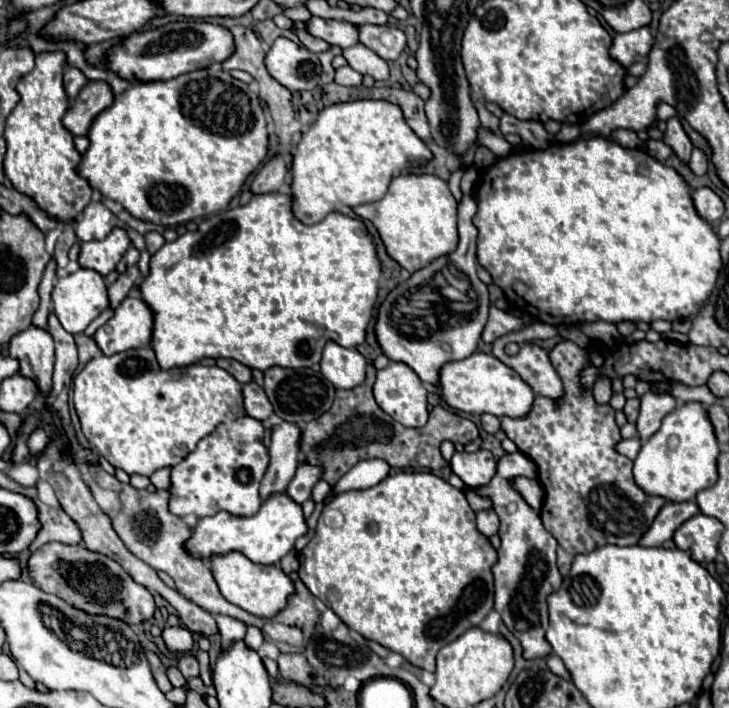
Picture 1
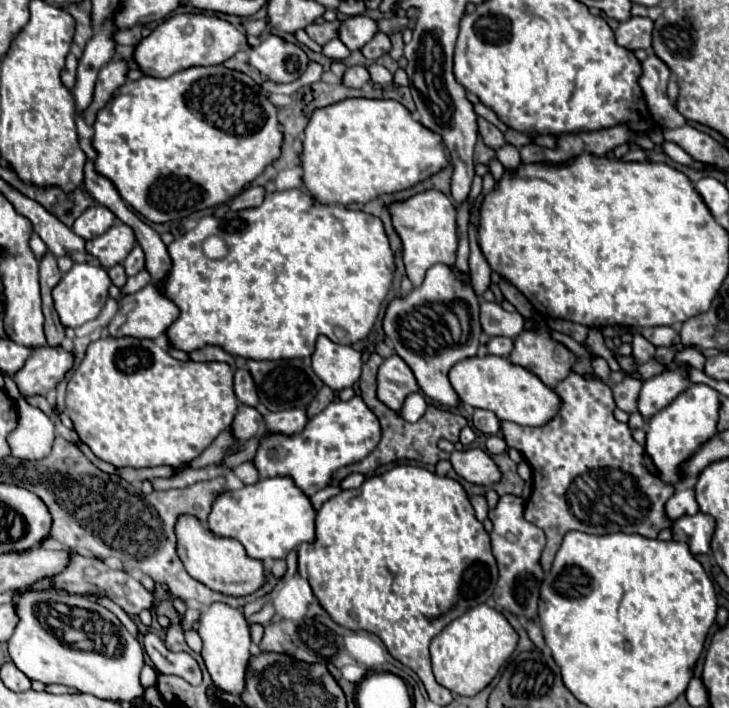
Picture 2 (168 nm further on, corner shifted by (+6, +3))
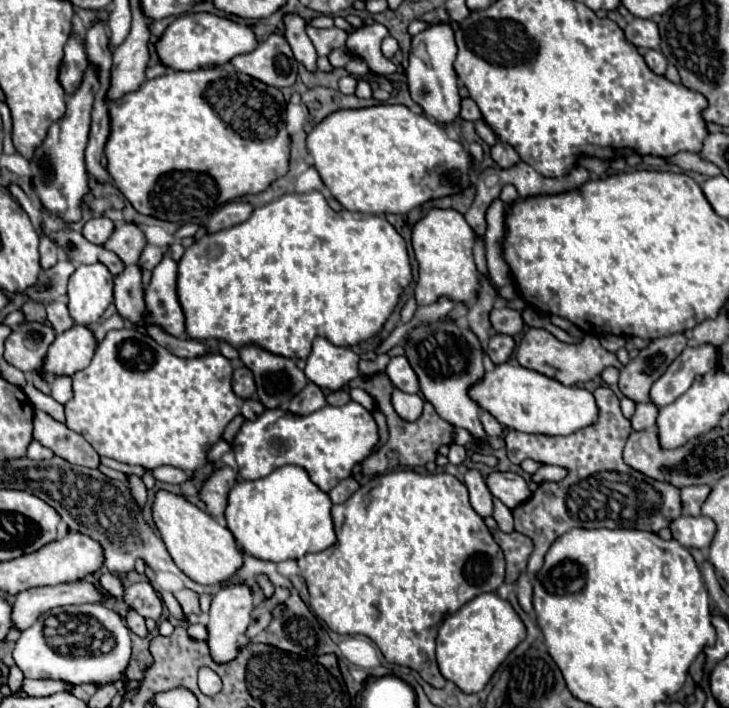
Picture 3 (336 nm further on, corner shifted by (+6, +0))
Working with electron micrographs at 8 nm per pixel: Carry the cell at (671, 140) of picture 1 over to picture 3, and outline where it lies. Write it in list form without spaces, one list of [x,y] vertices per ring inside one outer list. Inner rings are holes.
[[[650,49],[644,55],[644,59],[646,59],[646,65],[650,67],[650,71],[654,71],[656,75],[664,75],[666,73],[666,57],[660,51],[652,51]]]

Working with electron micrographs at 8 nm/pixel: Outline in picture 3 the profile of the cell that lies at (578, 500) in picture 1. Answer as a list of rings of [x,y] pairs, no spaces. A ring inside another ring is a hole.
[[[608,387],[592,391],[598,405],[598,419],[594,425],[578,429],[566,437],[528,435],[510,429],[506,435],[506,449],[510,461],[534,459],[542,465],[558,465],[568,471],[562,481],[540,483],[532,497],[512,509],[514,529],[534,541],[534,551],[528,561],[528,573],[542,567],[550,545],[564,531],[582,529],[640,529],[658,533],[680,517],[680,489],[670,483],[654,481],[622,459],[622,449],[634,431],[630,421],[620,411],[618,397]]]

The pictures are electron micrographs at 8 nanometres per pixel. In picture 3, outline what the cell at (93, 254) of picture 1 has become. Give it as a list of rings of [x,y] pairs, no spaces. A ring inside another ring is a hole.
[[[134,223],[118,225],[110,235],[110,239],[104,243],[104,247],[116,253],[124,265],[136,263],[144,245],[146,245],[146,237]]]

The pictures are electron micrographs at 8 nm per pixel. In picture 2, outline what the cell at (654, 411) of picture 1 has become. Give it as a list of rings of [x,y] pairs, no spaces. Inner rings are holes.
[[[678,364],[676,368],[668,368],[662,374],[644,380],[638,398],[638,410],[644,418],[652,418],[664,406],[668,406],[680,392],[690,386],[690,376],[686,364]]]

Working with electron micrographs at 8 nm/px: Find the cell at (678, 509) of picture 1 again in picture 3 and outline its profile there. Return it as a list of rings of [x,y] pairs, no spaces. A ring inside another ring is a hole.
[[[692,485],[692,487],[682,487],[680,497],[682,497],[682,513],[698,517],[700,515],[700,505],[708,497],[710,487],[708,485]]]

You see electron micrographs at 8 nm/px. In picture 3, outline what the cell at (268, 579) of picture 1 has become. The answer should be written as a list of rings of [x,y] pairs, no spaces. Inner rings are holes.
[[[160,491],[156,495],[152,513],[154,525],[160,531],[170,557],[192,581],[202,585],[222,585],[230,581],[244,565],[244,553],[236,547],[234,535],[228,531],[228,527],[216,523],[206,511],[192,505],[182,495]]]

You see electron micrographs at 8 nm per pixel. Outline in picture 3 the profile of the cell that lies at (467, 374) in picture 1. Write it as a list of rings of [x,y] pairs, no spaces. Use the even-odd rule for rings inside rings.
[[[496,365],[480,381],[476,381],[468,395],[480,409],[488,411],[504,427],[522,433],[542,435],[570,435],[596,421],[598,409],[590,391],[578,387],[566,387],[542,373],[524,369],[520,365]]]

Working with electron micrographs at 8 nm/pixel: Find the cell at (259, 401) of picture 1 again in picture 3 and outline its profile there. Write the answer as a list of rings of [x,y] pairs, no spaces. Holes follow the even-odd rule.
[[[246,367],[236,369],[234,379],[232,379],[232,387],[240,399],[252,399],[256,393],[256,387],[254,387],[254,379],[252,379],[250,369],[246,369]]]

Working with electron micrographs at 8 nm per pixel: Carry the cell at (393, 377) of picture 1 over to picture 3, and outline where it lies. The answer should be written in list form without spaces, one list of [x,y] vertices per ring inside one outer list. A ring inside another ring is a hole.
[[[392,357],[388,367],[386,367],[386,375],[390,377],[392,385],[404,393],[418,393],[418,377],[412,371],[410,363],[406,361],[406,357]]]

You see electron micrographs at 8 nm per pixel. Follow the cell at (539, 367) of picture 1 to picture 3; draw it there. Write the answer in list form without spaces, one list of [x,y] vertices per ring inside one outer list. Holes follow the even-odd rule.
[[[530,327],[524,333],[524,337],[516,349],[516,359],[522,367],[538,371],[562,385],[574,385],[578,381],[594,379],[596,375],[600,375],[600,371],[604,367],[610,367],[610,365],[616,369],[622,369],[622,363],[618,361],[618,357],[614,353],[606,351],[594,335],[586,335],[578,345],[568,345],[568,343],[558,341],[546,329],[536,329],[536,327]]]

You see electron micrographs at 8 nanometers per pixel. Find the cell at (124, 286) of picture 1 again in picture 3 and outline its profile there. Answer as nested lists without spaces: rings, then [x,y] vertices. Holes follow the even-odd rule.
[[[146,245],[144,251],[142,251],[142,255],[140,255],[140,259],[138,259],[138,267],[140,267],[140,269],[148,269],[148,271],[152,271],[152,269],[160,263],[160,259],[162,259],[164,253],[168,253],[168,247]]]

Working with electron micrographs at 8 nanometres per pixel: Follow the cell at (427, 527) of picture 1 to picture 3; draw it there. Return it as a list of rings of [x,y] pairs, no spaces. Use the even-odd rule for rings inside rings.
[[[416,471],[382,473],[382,475],[376,475],[374,479],[370,479],[366,485],[362,485],[348,501],[344,501],[340,505],[332,505],[332,521],[334,521],[334,531],[336,531],[336,543],[320,553],[308,553],[304,557],[304,565],[302,565],[302,577],[308,585],[310,605],[312,605],[314,613],[336,633],[368,635],[380,647],[380,651],[384,653],[384,657],[390,663],[406,665],[406,667],[418,671],[426,683],[430,683],[436,689],[442,689],[446,685],[446,679],[440,675],[438,663],[434,657],[434,639],[438,633],[438,625],[442,625],[446,615],[456,613],[458,609],[462,609],[462,605],[466,605],[466,601],[472,601],[474,597],[478,597],[478,593],[494,593],[504,583],[504,557],[500,553],[498,543],[492,539],[488,527],[484,525],[484,521],[470,507],[466,485],[448,473],[436,473],[436,475],[420,475]]]

